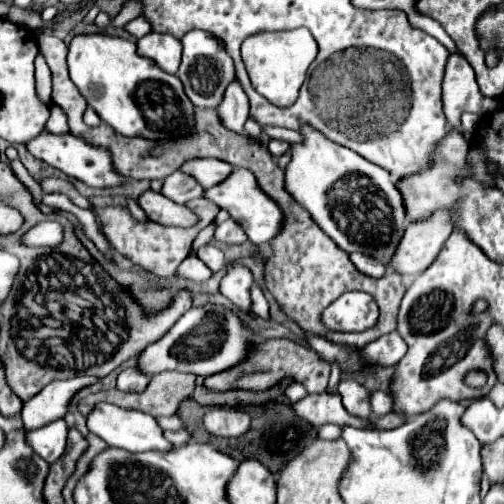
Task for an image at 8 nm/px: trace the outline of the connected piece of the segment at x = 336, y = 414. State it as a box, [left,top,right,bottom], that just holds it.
[292,392,368,428]

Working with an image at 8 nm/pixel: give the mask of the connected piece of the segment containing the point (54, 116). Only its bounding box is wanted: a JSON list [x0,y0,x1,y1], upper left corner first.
[44,104,68,134]

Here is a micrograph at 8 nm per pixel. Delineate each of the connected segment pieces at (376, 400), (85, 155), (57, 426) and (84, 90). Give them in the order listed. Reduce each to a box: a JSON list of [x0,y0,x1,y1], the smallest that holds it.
[[370,390,392,418],[26,132,126,188],[26,420,68,464],[68,34,194,140]]

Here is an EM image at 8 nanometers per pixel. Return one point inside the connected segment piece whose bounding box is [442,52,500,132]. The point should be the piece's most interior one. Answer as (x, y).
(460, 93)

